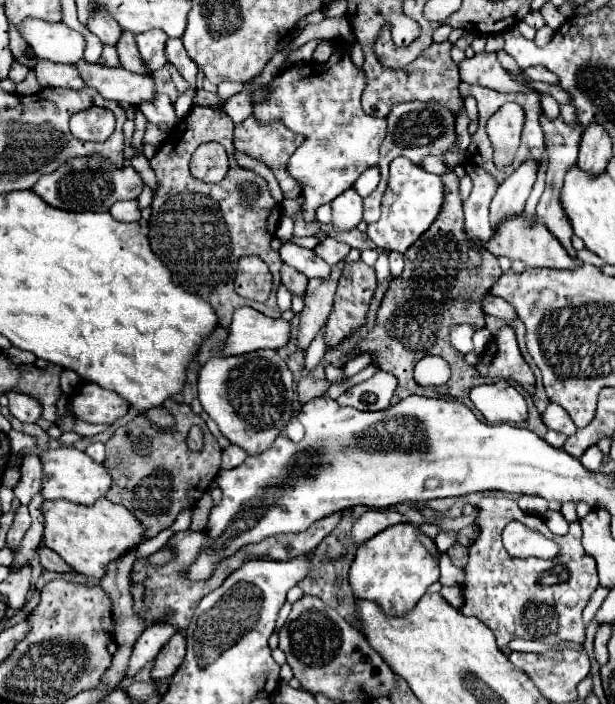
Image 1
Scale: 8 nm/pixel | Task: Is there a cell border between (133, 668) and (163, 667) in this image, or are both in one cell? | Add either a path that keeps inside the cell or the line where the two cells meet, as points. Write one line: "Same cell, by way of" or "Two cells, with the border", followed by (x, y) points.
Two cells, with the border (153, 662), (160, 653), (160, 650), (170, 641), (170, 638), (179, 631)

